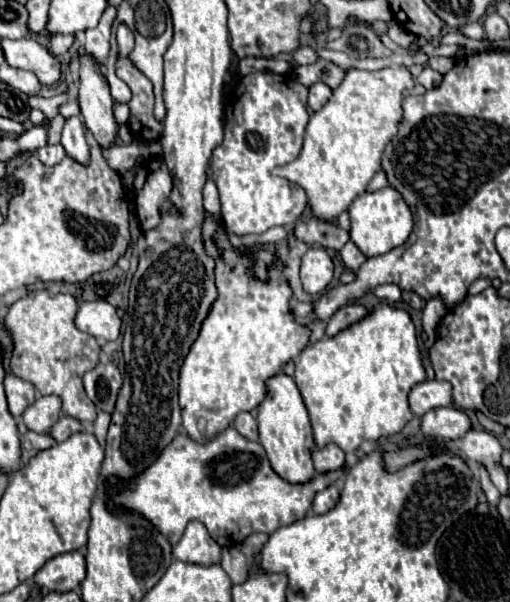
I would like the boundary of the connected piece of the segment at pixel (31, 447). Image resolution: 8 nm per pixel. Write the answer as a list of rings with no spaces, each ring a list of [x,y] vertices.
[[[26,432],[24,436],[20,436],[20,440],[22,440],[22,462],[24,464],[28,464],[30,458],[36,456],[38,452],[56,444],[48,434],[36,434],[36,432]]]

